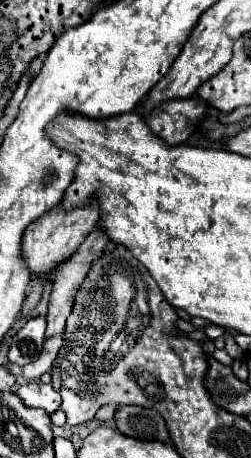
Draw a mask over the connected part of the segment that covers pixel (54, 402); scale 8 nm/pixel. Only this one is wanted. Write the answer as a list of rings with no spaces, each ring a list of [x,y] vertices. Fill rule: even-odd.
[[[39,380],[27,382],[17,390],[17,396],[29,408],[43,408],[45,412],[53,414],[61,406],[61,396],[51,384],[43,384]]]

